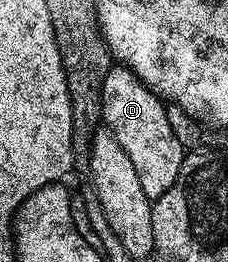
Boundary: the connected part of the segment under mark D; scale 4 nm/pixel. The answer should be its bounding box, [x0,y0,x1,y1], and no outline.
[101,64,184,202]

